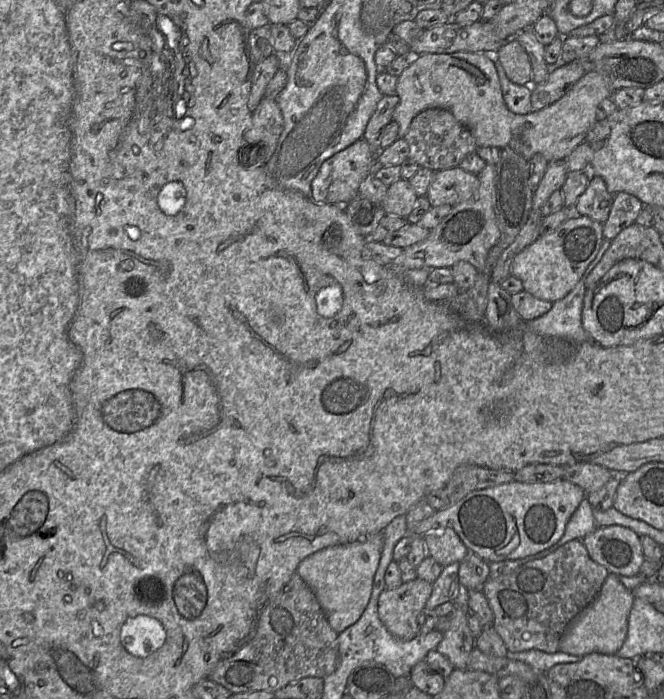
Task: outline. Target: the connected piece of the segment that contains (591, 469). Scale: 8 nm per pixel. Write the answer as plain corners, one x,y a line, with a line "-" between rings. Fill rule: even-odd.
577,463
563,467
565,468
564,478
580,486
586,494
598,490
614,476
613,471
606,467
591,463

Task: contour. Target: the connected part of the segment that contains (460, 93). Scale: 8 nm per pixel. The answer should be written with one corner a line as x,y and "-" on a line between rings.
456,52
451,54
427,53
411,58
410,65
398,77
396,95
399,103
393,113
393,120
399,126
399,138
404,138
411,121
420,112
441,108
450,111
466,127
475,139
478,148
509,147
529,161
534,155
543,155
548,162
565,160
582,142
597,120
597,109
600,103
611,97
613,92
605,79
597,72
586,73
558,101
550,106
525,115
512,113
506,106
494,63
494,56
484,53

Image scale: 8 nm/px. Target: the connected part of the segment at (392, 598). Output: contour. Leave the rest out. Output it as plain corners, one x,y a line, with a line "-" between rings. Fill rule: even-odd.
420,578
402,583
395,589
385,588
378,600
379,617
388,631
396,638
408,641
420,633
418,616
425,608
426,602
431,595
432,584

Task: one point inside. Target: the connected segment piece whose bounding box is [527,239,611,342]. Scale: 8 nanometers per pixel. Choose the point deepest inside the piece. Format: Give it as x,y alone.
563,321

